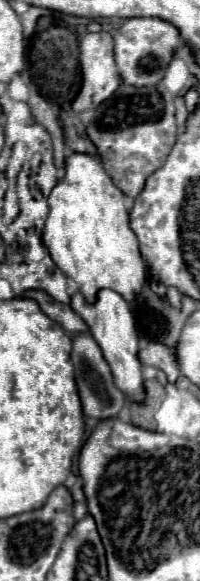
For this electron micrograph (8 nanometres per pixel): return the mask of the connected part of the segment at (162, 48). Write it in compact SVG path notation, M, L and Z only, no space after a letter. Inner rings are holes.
M128 18L118 28L116 46L114 46L116 64L124 84L130 84L130 86L158 84L164 78L166 68L180 44L182 44L182 36L178 28L174 28L174 24L162 18Z

